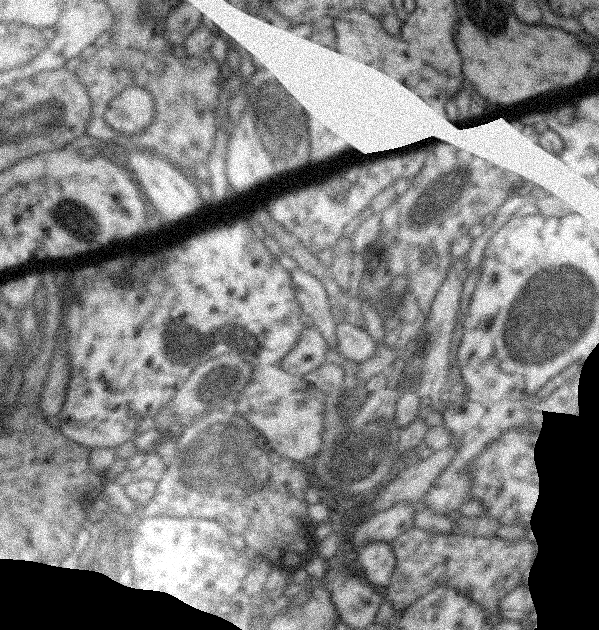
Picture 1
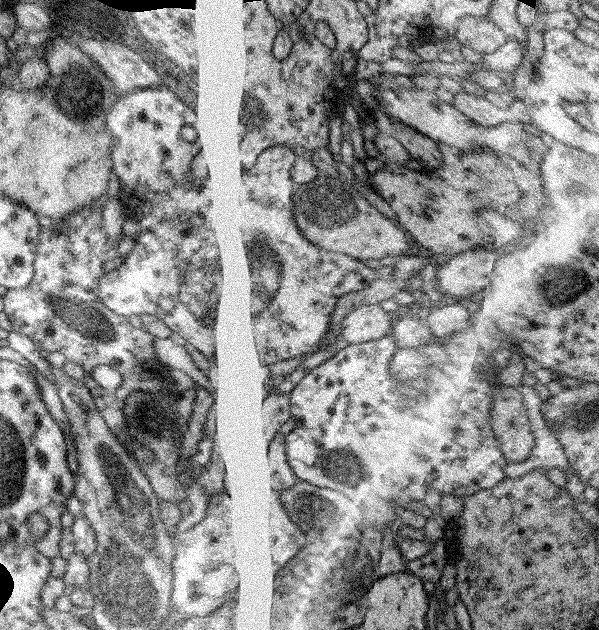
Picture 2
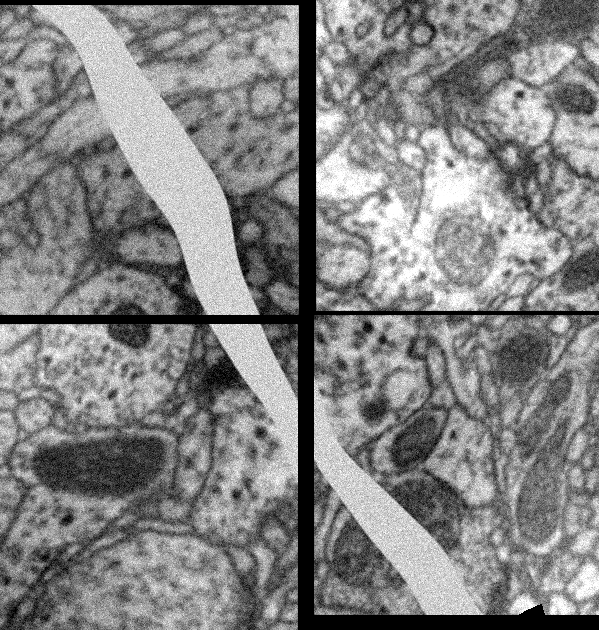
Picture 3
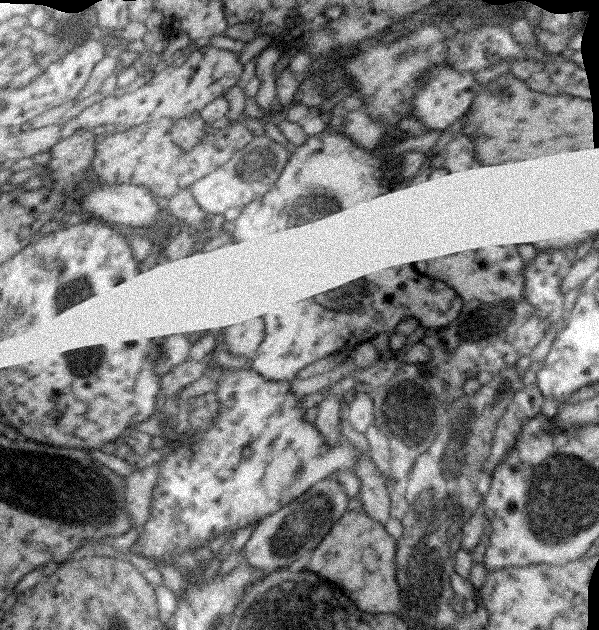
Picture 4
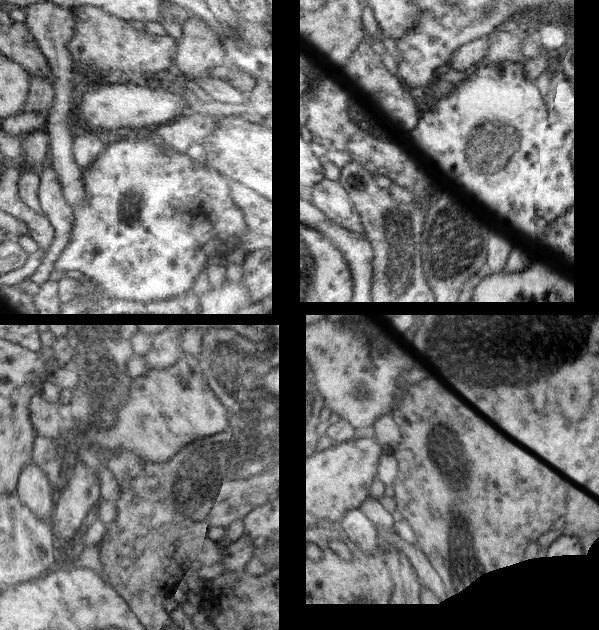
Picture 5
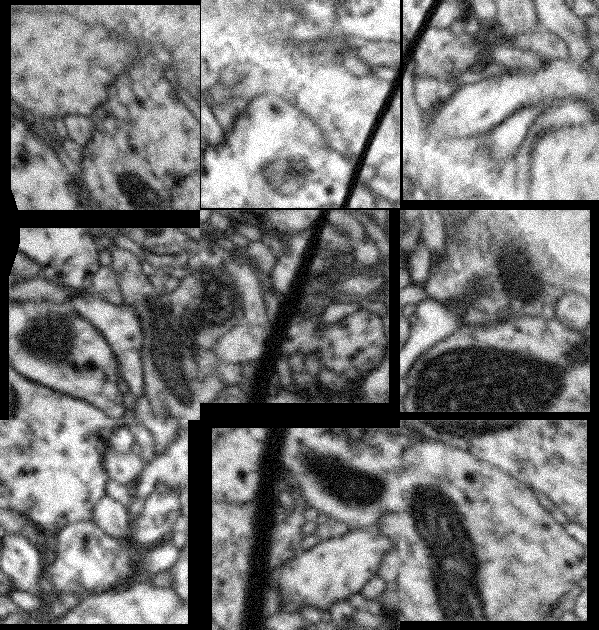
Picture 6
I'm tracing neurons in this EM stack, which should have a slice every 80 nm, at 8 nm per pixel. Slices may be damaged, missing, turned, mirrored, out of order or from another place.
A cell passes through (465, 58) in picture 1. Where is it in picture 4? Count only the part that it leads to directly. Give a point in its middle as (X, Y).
(553, 135)

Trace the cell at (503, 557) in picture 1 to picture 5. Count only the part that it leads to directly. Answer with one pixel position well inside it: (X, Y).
(7, 546)

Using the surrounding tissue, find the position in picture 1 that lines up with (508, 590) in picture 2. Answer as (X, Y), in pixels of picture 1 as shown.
(30, 520)

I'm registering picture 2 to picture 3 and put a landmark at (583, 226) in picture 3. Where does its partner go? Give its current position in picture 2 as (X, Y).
(77, 269)

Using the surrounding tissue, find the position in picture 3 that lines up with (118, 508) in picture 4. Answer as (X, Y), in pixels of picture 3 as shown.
(179, 469)

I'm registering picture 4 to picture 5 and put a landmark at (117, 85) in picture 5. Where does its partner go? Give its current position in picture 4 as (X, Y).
(124, 180)

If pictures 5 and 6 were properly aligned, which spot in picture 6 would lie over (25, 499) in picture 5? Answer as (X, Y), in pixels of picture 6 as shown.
(105, 530)

